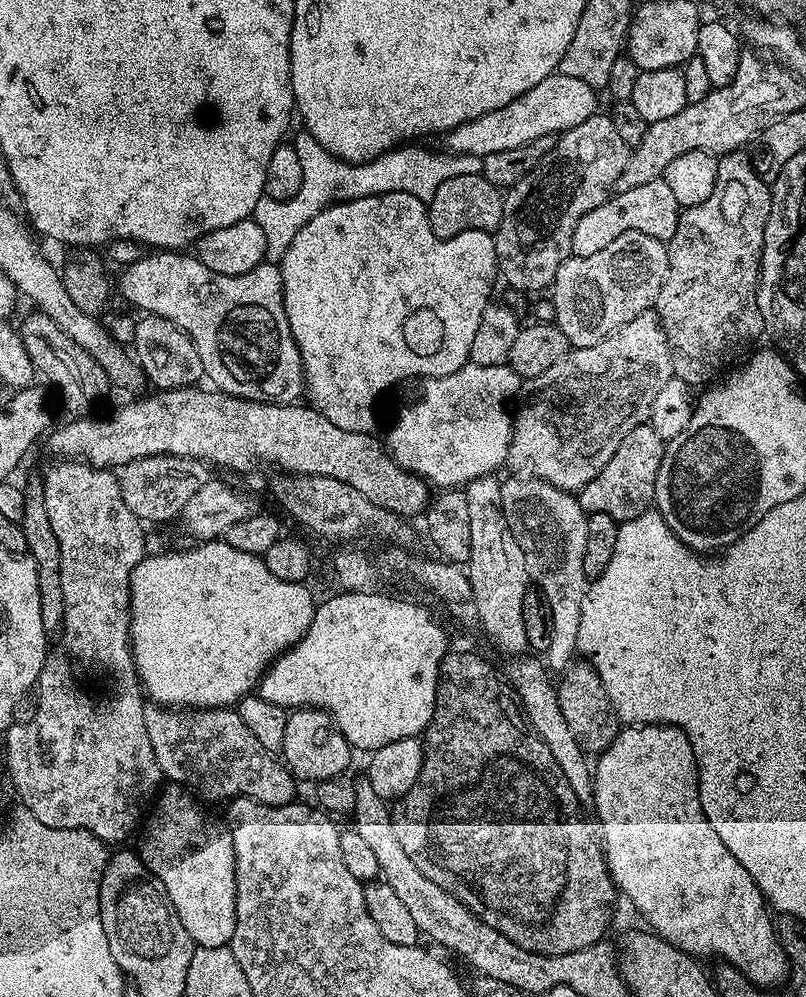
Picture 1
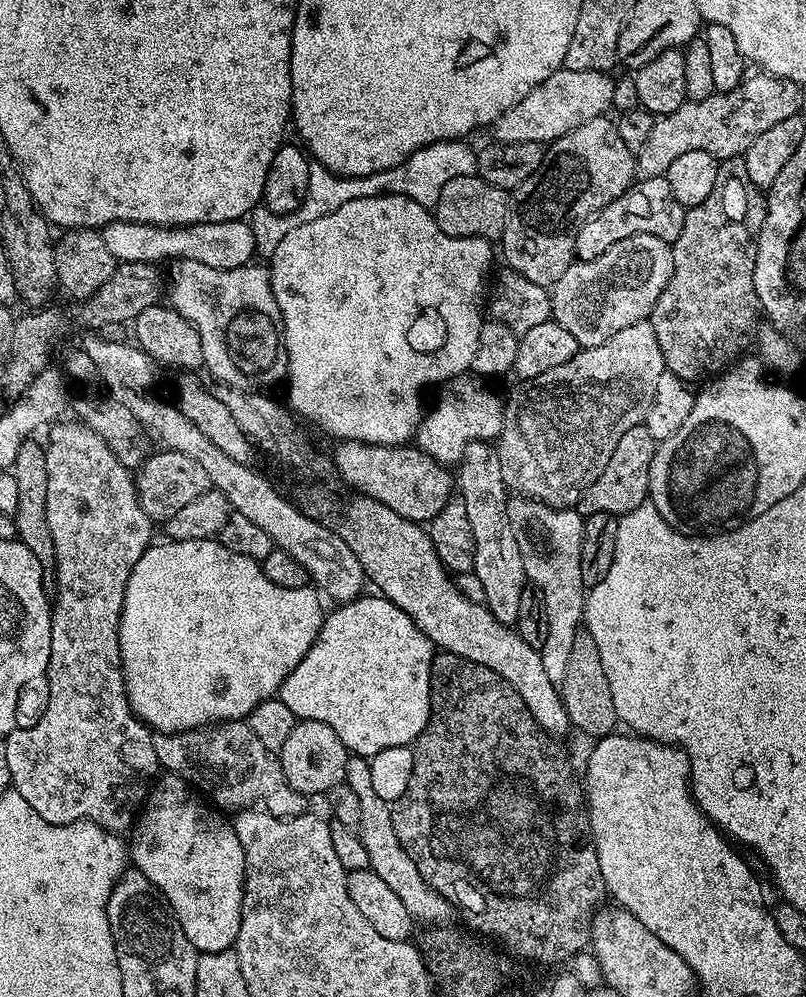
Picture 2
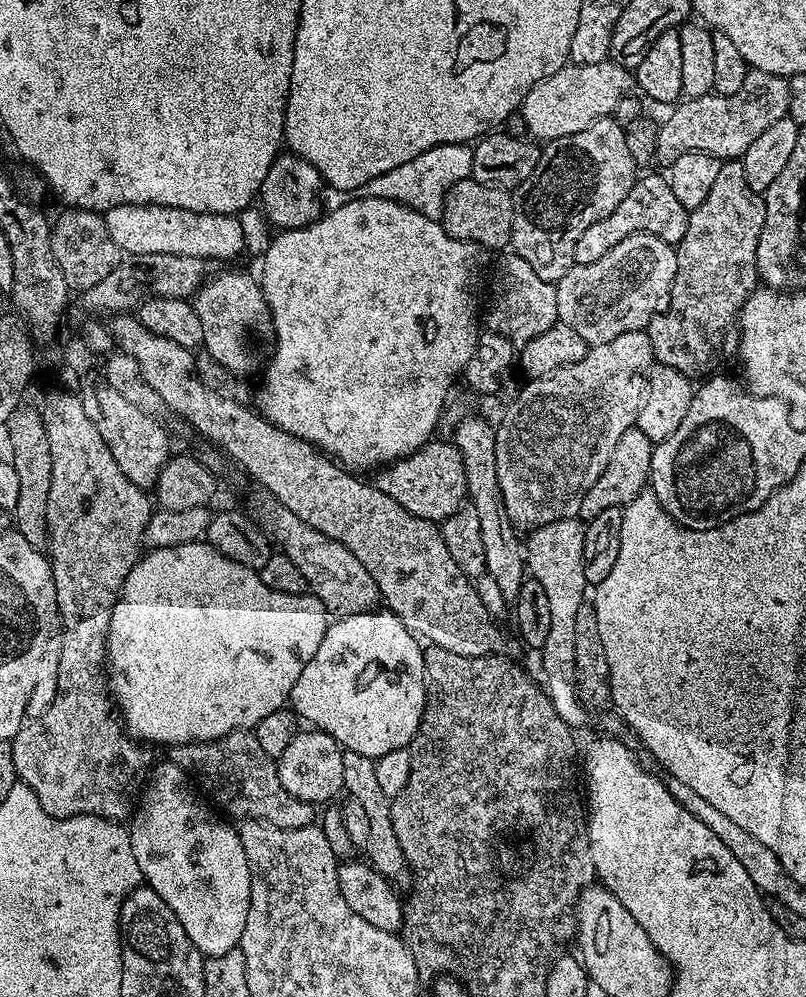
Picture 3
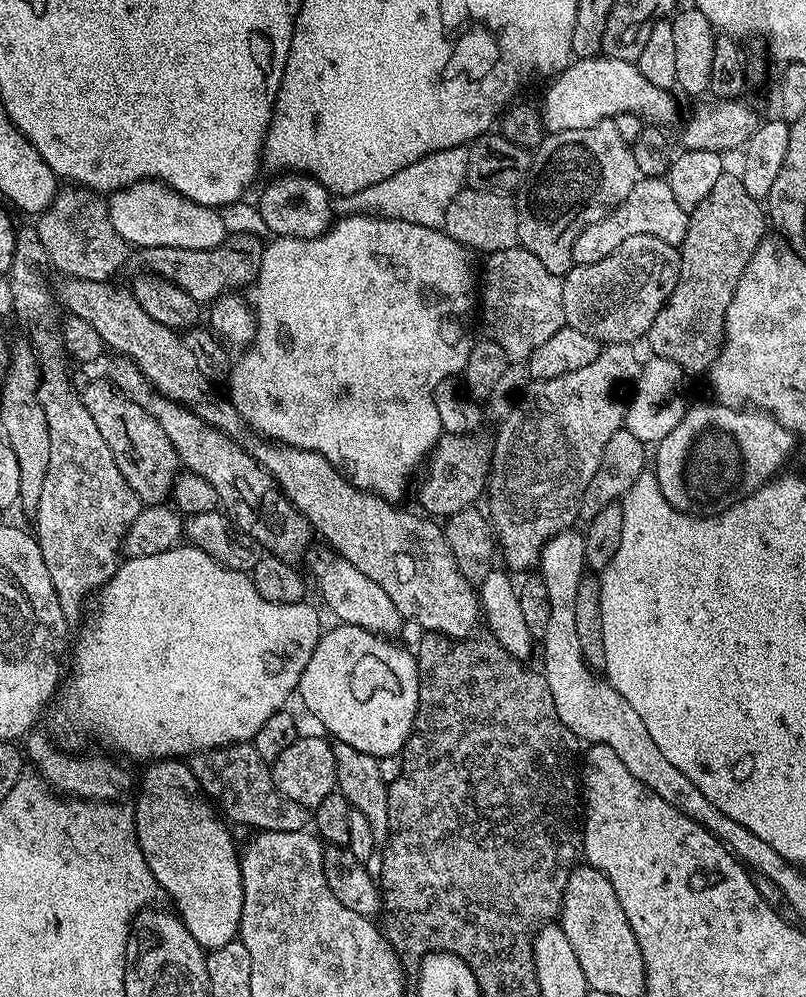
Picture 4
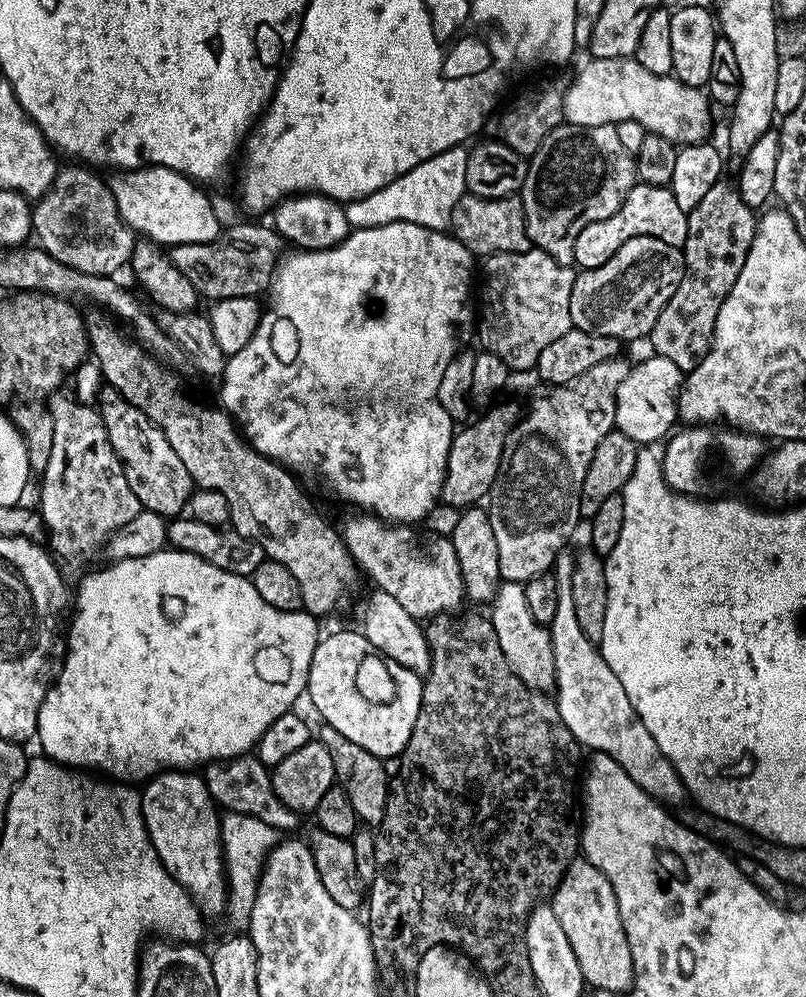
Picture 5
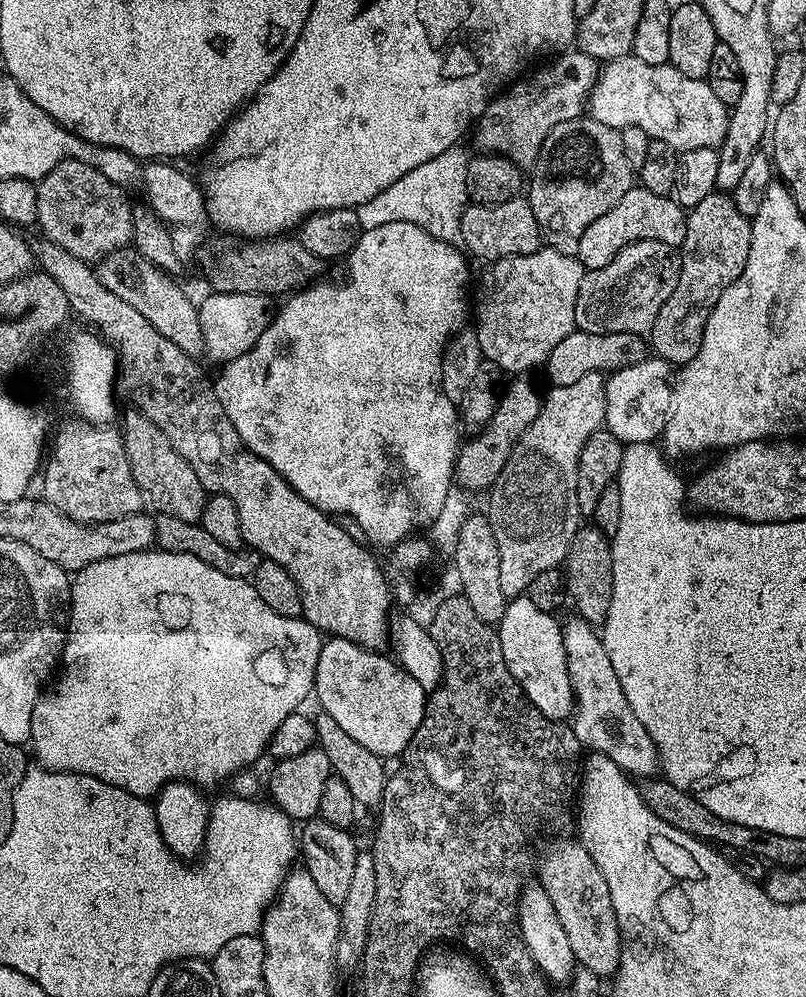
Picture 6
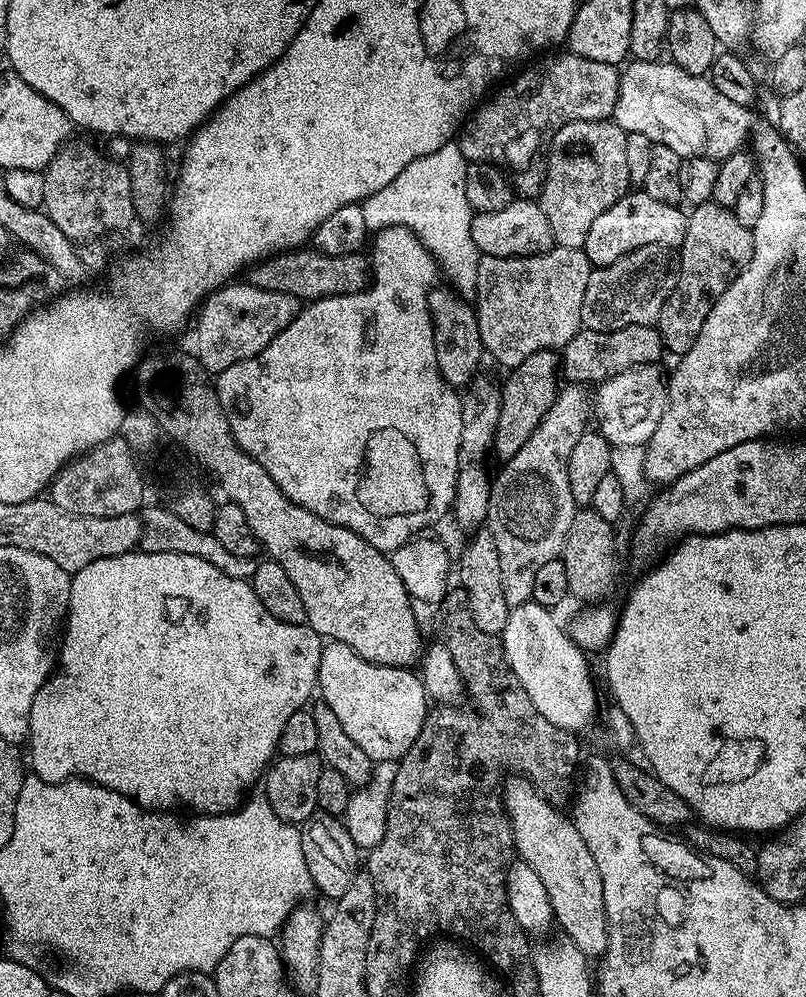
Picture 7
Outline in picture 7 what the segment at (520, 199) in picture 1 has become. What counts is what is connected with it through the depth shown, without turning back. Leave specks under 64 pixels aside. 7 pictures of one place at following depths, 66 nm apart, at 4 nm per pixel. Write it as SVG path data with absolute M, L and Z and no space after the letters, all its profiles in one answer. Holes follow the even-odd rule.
M611 119L606 120L575 120L569 124L563 124L562 127L553 132L550 137L550 143L546 148L546 156L548 152L548 165L544 168L544 185L540 188L540 196L538 195L538 203L542 214L546 214L546 222L552 231L552 239L557 245L570 248L583 249L586 242L586 233L590 231L591 224L603 214L604 211L610 210L610 206L614 206L614 202L618 202L624 197L624 193L629 191L628 171L626 170L626 138L628 133L622 131Z

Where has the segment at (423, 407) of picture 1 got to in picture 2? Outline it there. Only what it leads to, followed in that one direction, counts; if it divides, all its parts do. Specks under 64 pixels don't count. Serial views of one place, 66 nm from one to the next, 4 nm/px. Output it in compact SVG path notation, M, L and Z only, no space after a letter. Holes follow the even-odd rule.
M475 374L455 376L453 380L447 381L439 389L441 392L440 397L436 400L436 405L433 408L431 405L425 411L423 420L420 421L414 437L415 447L421 448L426 454L433 456L442 466L456 466L464 456L464 448L470 446L472 440L495 441L502 430L505 401L488 384L491 383L485 382Z

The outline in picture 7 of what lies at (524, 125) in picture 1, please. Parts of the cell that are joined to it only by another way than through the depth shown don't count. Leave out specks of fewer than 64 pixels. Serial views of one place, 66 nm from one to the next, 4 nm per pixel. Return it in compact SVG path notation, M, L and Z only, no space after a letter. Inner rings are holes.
M632 60L621 71L616 125L627 133L646 134L653 144L670 146L681 158L705 156L719 162L741 151L744 131L752 124L749 109L718 94L707 75L695 76L673 62L664 63Z

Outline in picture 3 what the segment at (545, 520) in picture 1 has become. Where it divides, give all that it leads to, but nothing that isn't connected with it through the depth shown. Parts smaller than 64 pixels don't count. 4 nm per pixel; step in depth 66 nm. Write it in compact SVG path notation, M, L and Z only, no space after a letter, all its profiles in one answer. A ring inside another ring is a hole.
M579 519L555 520L533 528L526 536L526 568L531 579L542 582L550 606L550 631L546 642L539 649L540 664L544 667L542 687L548 693L558 718L569 726L577 726L584 720L586 705L576 693L576 671L574 670L574 625L578 610L586 603L584 591L589 587L582 570L582 542L584 524ZM528 536L528 540L527 540Z

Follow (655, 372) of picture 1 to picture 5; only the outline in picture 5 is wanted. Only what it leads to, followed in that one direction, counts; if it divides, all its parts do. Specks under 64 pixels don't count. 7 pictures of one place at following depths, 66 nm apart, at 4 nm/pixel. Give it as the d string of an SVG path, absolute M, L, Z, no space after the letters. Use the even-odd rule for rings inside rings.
M624 358L598 362L598 366L590 366L586 374L578 374L574 382L541 387L541 392L533 394L528 408L526 404L526 411L508 435L496 481L486 497L490 526L498 541L501 581L523 584L525 580L540 576L549 571L556 559L567 549L564 547L575 534L576 523L581 523L582 520L582 482L586 478L586 470L590 470L590 458L594 458L598 442L602 442L602 438L606 438L606 434L615 429L616 387L622 382L622 378L626 378L629 367L629 361L624 361Z

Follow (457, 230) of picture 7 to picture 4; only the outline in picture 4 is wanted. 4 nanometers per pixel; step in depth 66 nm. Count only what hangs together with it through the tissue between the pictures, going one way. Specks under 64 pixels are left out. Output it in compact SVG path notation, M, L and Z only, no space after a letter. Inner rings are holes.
M467 147L431 152L414 162L414 166L406 166L406 170L398 170L398 174L386 178L386 182L378 182L374 186L366 186L366 190L339 197L339 211L341 208L344 216L369 212L387 216L389 220L405 220L418 226L443 229L446 206L450 206L450 202L454 202L454 194L465 187L467 157Z

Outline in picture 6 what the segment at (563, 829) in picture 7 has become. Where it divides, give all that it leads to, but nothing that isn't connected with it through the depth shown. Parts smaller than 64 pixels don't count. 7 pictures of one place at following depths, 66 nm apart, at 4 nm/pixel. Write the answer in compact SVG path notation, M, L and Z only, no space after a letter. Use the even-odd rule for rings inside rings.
M579 839L556 840L541 856L539 853L538 876L539 872L538 883L550 894L550 902L554 902L577 965L601 978L615 977L620 964L620 931L614 902L610 902L610 886L606 886L606 878L602 878L594 858L590 858Z

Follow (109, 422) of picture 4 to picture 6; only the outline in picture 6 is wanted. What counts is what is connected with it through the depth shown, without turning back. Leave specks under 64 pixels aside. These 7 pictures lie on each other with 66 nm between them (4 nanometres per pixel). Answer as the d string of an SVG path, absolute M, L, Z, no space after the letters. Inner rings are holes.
M135 410L129 413L124 420L128 429L123 429L122 439L126 458L130 462L130 474L134 474L134 482L144 499L144 508L161 516L182 518L182 522L197 523L209 498L202 482L198 482L198 474L190 470L190 462L186 462L186 458L182 458L182 454L170 446L170 438L166 438L158 426Z

